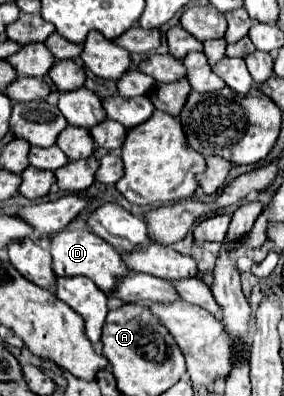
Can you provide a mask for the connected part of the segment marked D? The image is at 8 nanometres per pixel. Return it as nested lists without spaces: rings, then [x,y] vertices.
[[[62,230],[52,236],[50,240],[50,254],[52,254],[52,268],[56,276],[86,276],[90,278],[102,292],[112,292],[118,278],[128,274],[128,268],[122,262],[122,256],[116,248],[110,248],[100,236],[94,236],[94,232],[82,230]]]

